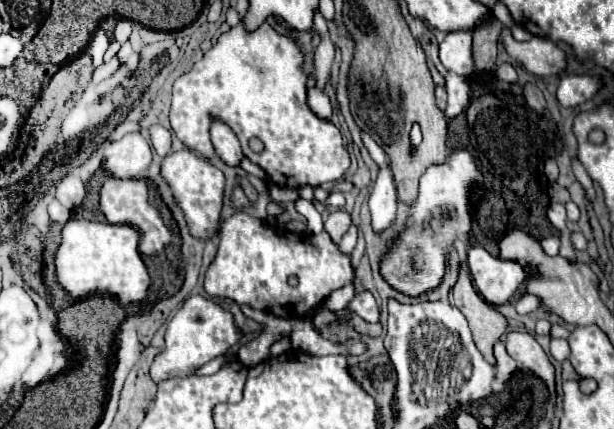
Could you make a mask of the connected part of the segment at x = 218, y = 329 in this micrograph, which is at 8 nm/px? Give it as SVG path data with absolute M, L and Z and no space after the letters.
M193 295L183 303L183 307L169 321L165 331L165 349L161 351L161 355L153 359L151 379L153 383L161 383L171 377L187 377L195 373L199 367L203 367L205 363L209 363L211 359L215 359L217 355L225 353L241 337L243 337L243 331L237 329L235 319L229 311L225 311L221 305L213 303L211 299Z

